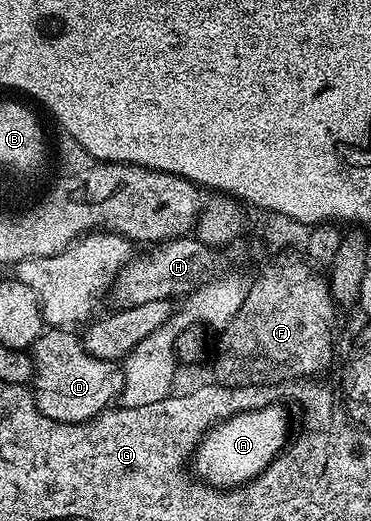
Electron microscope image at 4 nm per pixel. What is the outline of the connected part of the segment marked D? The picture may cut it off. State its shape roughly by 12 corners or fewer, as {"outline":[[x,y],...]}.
{"outline":[[48,329],[29,351],[35,407],[88,422],[123,393],[123,371],[78,333]]}

